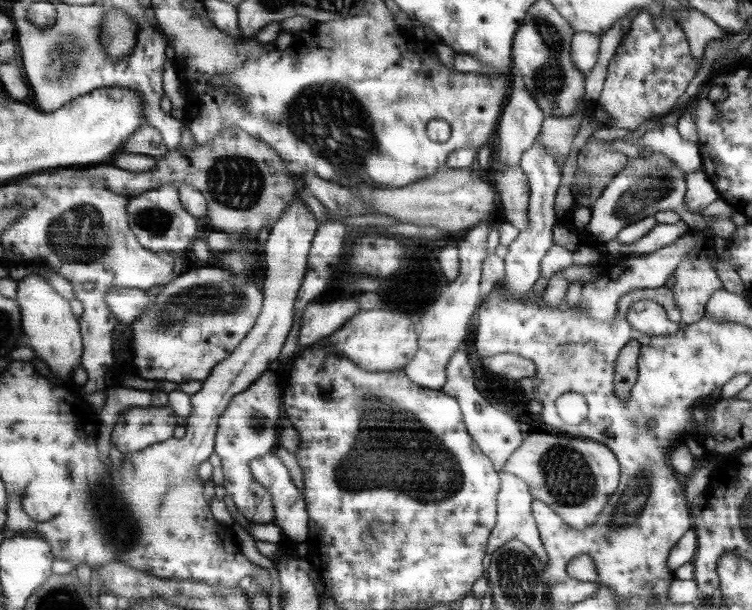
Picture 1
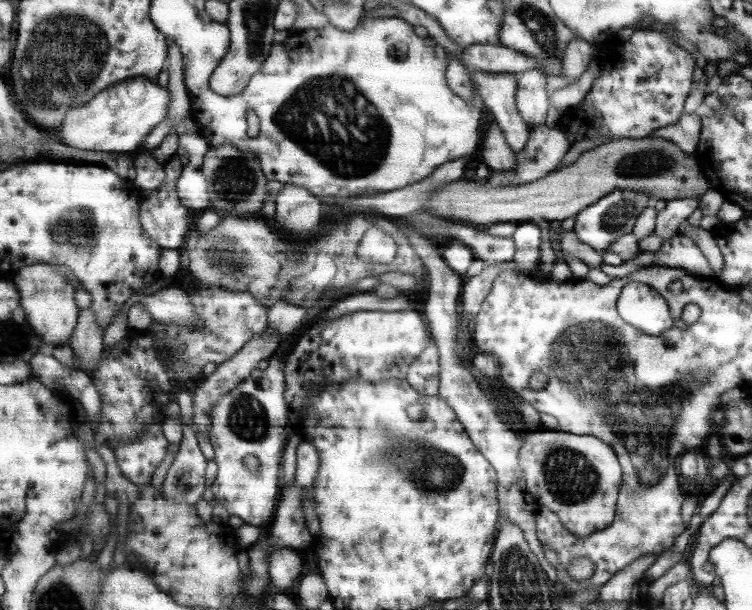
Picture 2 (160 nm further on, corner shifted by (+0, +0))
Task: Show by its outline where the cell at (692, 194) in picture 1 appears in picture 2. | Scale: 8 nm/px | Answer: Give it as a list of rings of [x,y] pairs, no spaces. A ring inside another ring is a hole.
[[[685,198],[665,201],[661,212],[656,213],[654,222],[655,236],[670,239],[676,234],[680,222],[683,222],[695,209],[698,208],[699,199]]]

